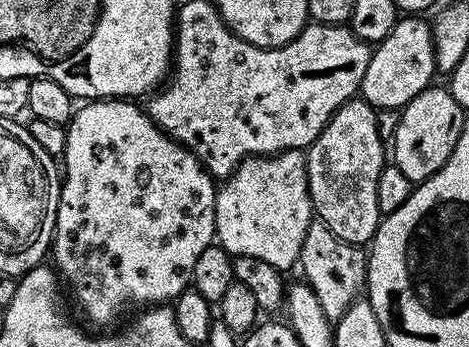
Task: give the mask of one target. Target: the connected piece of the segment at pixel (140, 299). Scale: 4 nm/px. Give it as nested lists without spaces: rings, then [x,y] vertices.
[[[93,99],[82,105],[65,131],[67,147],[51,261],[53,257],[56,272],[69,284],[78,307],[95,324],[105,325],[132,305],[157,307],[190,288],[195,262],[215,241],[218,186],[196,155],[164,133],[140,104],[129,99]]]

